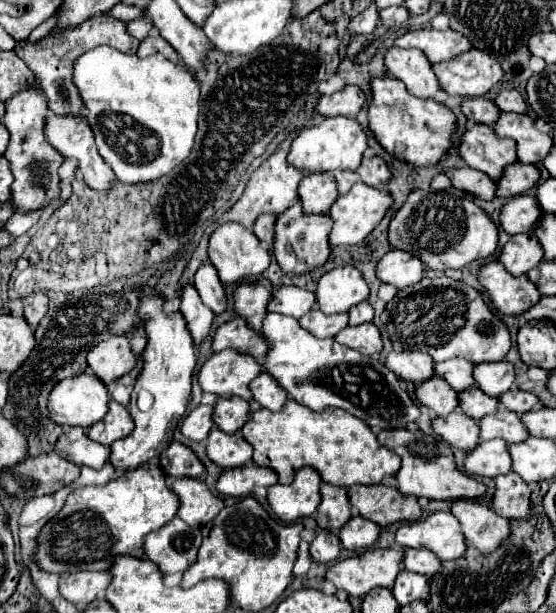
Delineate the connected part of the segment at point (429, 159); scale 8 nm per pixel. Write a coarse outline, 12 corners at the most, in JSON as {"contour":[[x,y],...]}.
{"contour":[[371,79],[367,123],[389,155],[435,165],[455,115],[399,79]]}

